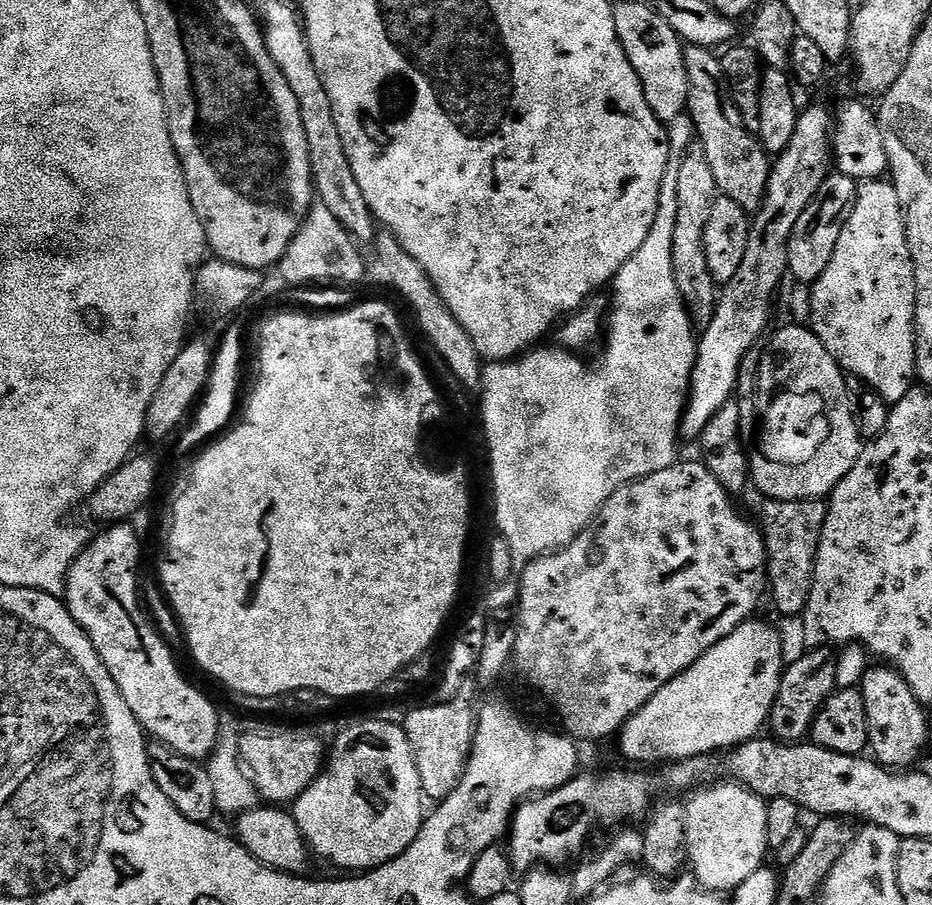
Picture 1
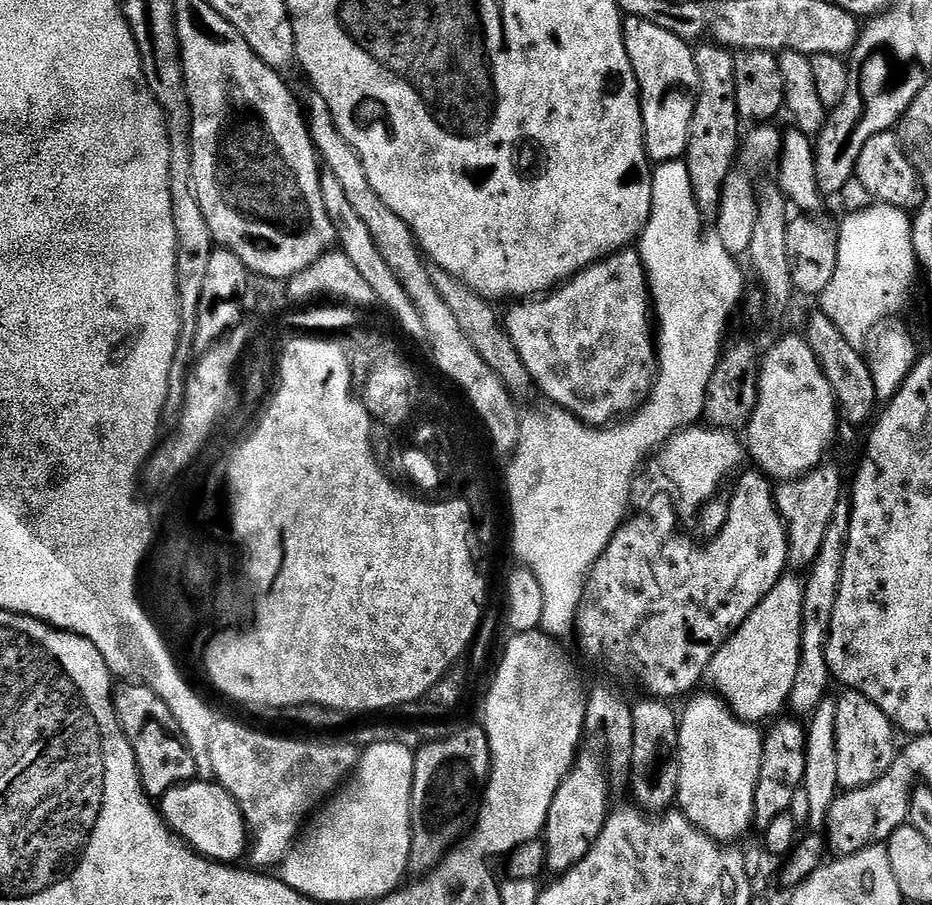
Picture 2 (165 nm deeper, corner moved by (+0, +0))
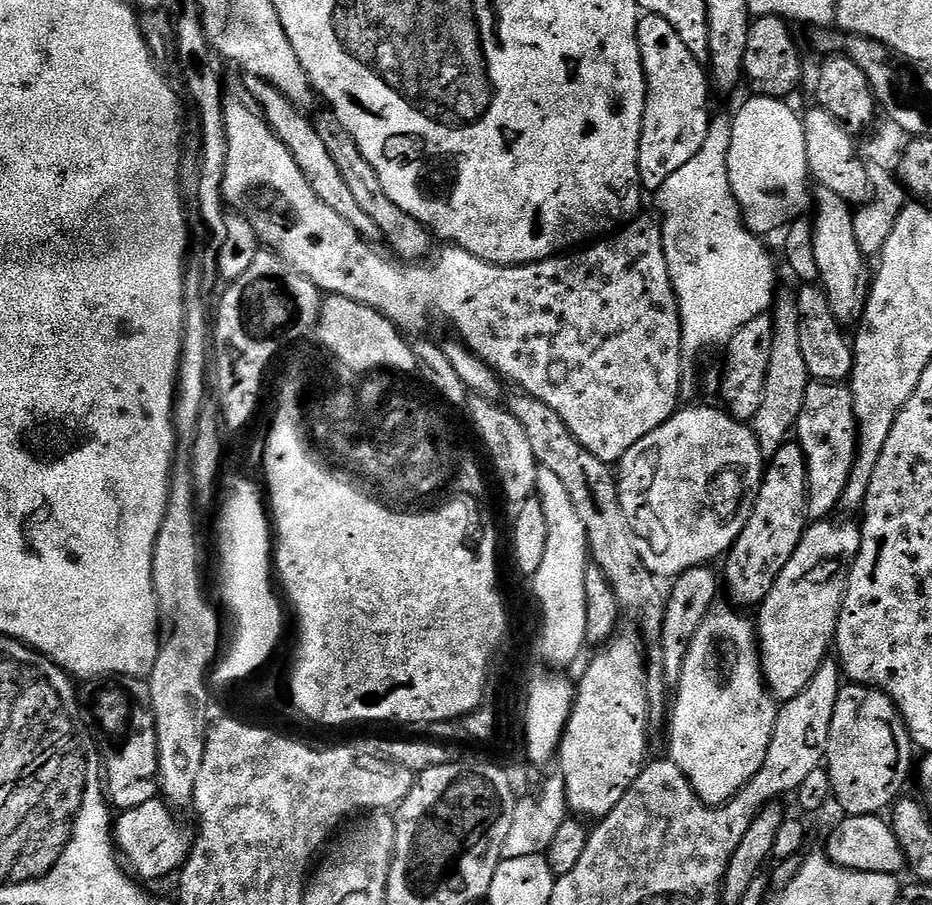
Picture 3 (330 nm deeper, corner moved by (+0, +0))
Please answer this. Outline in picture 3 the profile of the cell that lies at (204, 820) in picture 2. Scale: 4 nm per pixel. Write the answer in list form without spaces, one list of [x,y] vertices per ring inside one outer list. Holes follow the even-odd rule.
[[[157,798],[150,802],[142,802],[137,808],[125,808],[114,820],[114,843],[119,855],[130,865],[131,871],[141,881],[160,880],[183,868],[192,852],[194,839],[191,831],[187,832],[172,817],[173,809],[163,799]]]

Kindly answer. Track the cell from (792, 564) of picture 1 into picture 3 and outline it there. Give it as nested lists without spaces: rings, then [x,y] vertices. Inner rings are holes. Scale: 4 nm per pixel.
[[[809,379],[806,386],[806,398],[802,402],[802,414],[798,418],[794,429],[795,439],[798,441],[800,449],[808,458],[808,514],[813,521],[822,520],[833,515],[832,511],[838,508],[842,494],[846,490],[846,482],[850,482],[850,470],[854,466],[856,457],[856,410],[854,408],[854,398],[852,397],[851,387],[847,383],[837,382],[834,380],[813,380]]]

